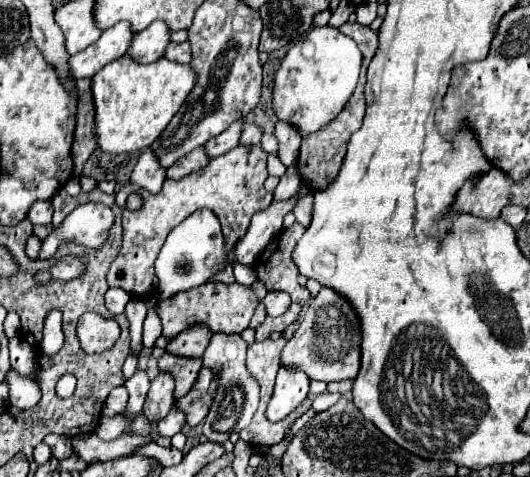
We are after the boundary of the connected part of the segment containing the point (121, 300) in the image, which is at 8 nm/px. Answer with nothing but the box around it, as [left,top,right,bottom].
[105,289,131,315]

